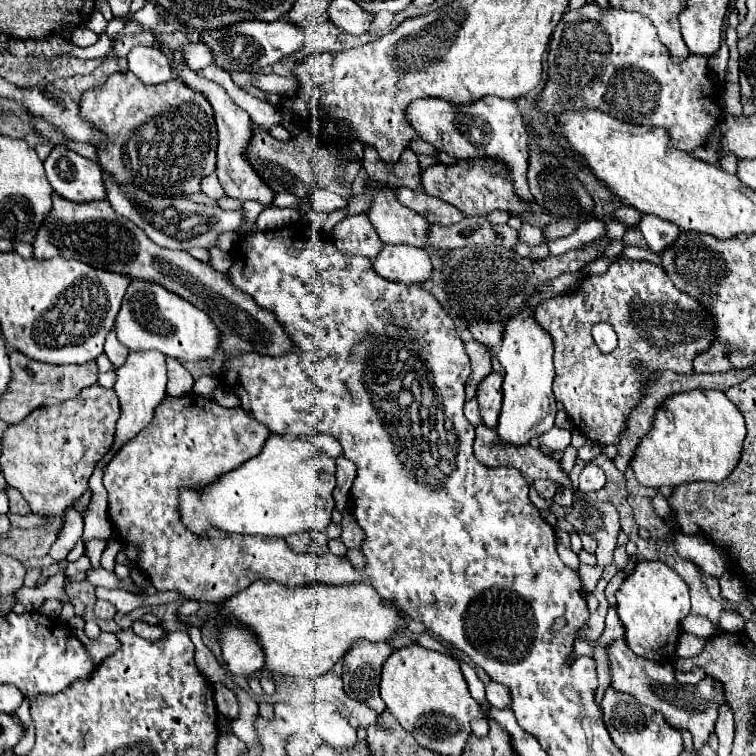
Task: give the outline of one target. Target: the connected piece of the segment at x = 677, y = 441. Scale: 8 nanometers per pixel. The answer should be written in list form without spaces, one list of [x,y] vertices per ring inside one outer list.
[[[717,390],[679,392],[663,400],[651,430],[641,438],[631,468],[643,486],[679,486],[683,482],[721,482],[739,462],[745,420],[735,404]]]

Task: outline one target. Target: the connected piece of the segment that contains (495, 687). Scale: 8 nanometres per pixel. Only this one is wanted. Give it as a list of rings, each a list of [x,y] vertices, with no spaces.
[[[491,682],[487,688],[487,700],[491,702],[491,706],[495,708],[509,708],[511,706],[511,690],[503,684],[497,684],[497,682]]]

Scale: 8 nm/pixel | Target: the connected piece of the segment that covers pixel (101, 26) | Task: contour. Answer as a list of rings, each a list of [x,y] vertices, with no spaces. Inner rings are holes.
[[[99,10],[93,12],[91,20],[87,22],[87,28],[91,28],[95,34],[103,34],[103,30],[105,30],[105,18],[103,18],[103,14]]]

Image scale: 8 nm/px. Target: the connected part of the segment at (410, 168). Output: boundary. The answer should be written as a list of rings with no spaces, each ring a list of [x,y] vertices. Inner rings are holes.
[[[363,144],[363,168],[367,170],[371,180],[389,184],[393,188],[407,186],[411,190],[421,188],[419,172],[417,172],[417,156],[411,150],[403,150],[399,162],[395,164],[385,164],[373,148]]]

